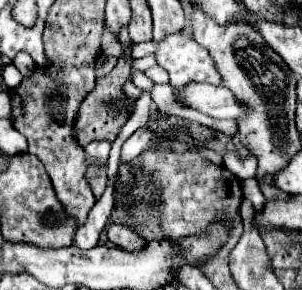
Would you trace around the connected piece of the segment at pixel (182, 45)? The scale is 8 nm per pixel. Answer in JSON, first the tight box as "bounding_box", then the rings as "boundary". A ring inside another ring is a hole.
{"bounding_box":[134,33,222,87],"boundary":[[[174,33],[160,45],[142,43],[134,49],[134,57],[144,57],[150,53],[156,53],[158,65],[168,71],[170,85],[174,87],[190,81],[204,81],[212,85],[222,83],[222,77],[216,71],[210,53],[204,47],[196,45],[188,33]]]}

